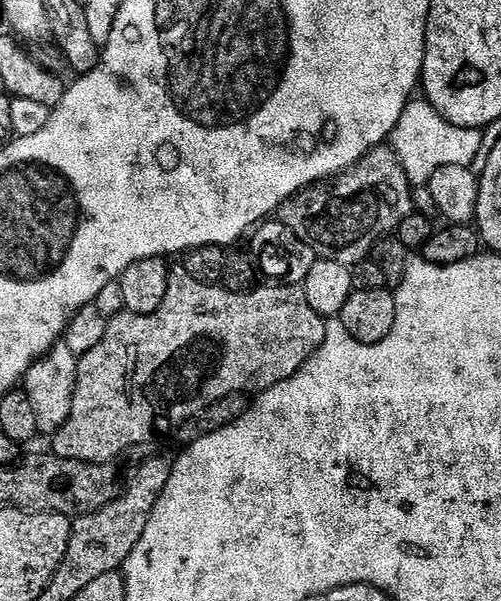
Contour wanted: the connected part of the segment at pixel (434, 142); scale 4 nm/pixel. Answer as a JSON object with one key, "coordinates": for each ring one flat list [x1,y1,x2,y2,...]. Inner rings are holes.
{"coordinates":[[425,98,411,99,400,122,394,127,392,147,406,171,411,185,429,185,433,174,440,167,470,166,473,160,483,155,483,133,477,128,461,128,447,120,429,100]]}

